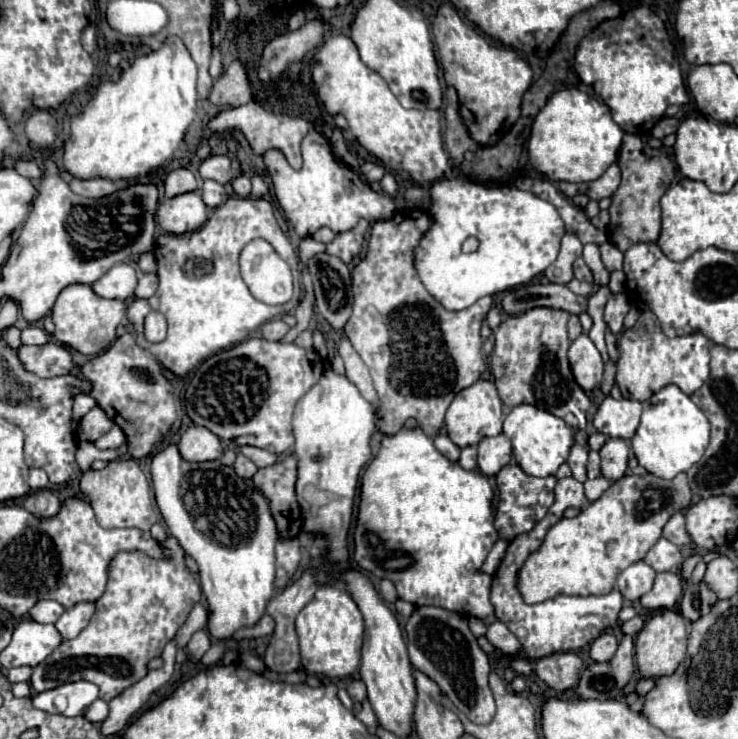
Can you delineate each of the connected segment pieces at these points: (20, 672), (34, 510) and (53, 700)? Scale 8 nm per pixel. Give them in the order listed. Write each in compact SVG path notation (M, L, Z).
M17 666L17 668L11 668L11 670L9 670L7 678L9 678L11 684L15 684L15 682L29 682L31 672L33 672L31 666Z
M37 490L25 498L23 508L39 518L51 518L51 516L57 516L61 504L51 490Z
M79 680L57 686L55 690L33 694L31 702L35 708L49 712L49 714L63 714L63 716L79 716L99 698L99 688L93 682Z

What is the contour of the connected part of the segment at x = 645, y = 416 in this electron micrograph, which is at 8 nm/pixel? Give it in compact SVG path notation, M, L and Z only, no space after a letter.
M665 386L657 394L653 394L649 400L643 402L641 424L633 436L633 452L639 460L639 466L643 466L647 472L651 472L659 478L675 478L675 474L687 472L695 462L699 462L707 444L709 444L709 420L707 420L707 416L677 386Z

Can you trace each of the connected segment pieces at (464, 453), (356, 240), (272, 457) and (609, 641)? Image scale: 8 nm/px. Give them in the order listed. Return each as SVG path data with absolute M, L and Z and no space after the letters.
M475 446L463 448L463 450L461 450L459 464L461 464L465 470L475 470L475 468L477 468L477 448L475 448Z
M361 220L353 230L337 234L335 240L327 244L325 252L331 256L339 256L343 262L351 262L361 252L367 230L369 230L369 222Z
M241 446L241 452L253 460L259 468L267 468L267 466L273 466L277 462L277 454L275 452L269 452L269 450L263 450L263 448L255 448L255 446Z
M601 634L595 642L591 642L589 656L595 662L609 662L617 650L617 640L613 634Z

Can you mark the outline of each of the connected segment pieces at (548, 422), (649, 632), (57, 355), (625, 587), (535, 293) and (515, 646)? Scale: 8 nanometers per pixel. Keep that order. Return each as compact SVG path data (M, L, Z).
M519 404L515 406L503 422L503 434L513 444L513 456L517 464L531 476L553 476L557 468L569 458L571 446L573 446L573 432L571 428L551 412L539 410L531 404Z
M663 610L655 614L651 620L647 620L643 630L637 634L635 656L637 656L637 668L643 678L659 678L673 674L679 662L685 658L685 654L687 654L685 620L675 610Z
M47 342L43 346L21 346L17 352L27 370L39 374L41 378L65 376L75 368L71 352L63 344Z
M635 562L633 566L625 568L619 574L617 586L625 600L639 600L643 594L651 590L653 580L655 580L655 570L645 562Z
M523 284L507 290L501 300L501 308L507 316L519 316L537 306L581 314L587 310L587 298L573 294L561 284Z
M495 620L489 628L487 628L487 640L495 646L495 650L499 650L499 652L503 652L503 654L515 654L517 650L519 650L519 640L511 634L511 630L503 624L503 622L499 622L499 620Z

